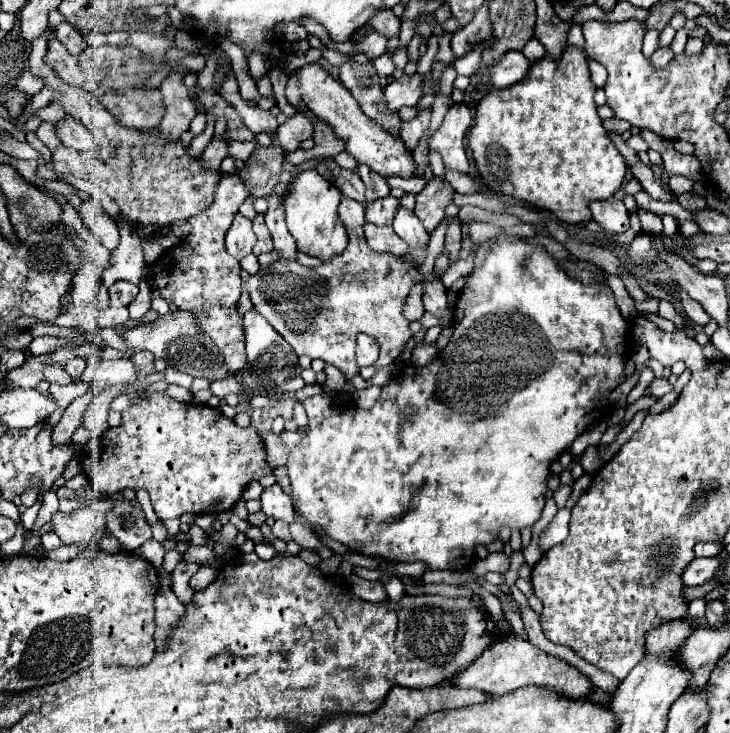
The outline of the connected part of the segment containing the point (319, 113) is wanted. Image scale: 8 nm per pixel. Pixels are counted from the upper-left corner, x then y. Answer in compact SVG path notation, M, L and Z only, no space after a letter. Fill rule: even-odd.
M318 63L304 65L298 73L300 79L300 93L306 107L322 121L326 121L334 135L346 143L346 153L350 153L358 163L368 165L382 177L410 177L414 171L412 153L404 147L402 139L382 131L376 123L372 123L358 107L352 93L332 75L328 75Z

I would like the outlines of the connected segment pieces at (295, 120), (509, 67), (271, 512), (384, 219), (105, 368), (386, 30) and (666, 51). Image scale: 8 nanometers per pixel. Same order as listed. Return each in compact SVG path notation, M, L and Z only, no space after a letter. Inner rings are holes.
M296 111L296 115L290 117L276 131L276 143L282 147L284 153L300 149L300 143L310 137L312 137L312 121L304 117L300 111Z
M508 51L508 55L500 59L500 63L494 63L488 69L488 79L494 89L504 89L524 79L528 69L530 69L530 61L520 51Z
M276 483L272 487L264 489L262 511L266 517L272 517L272 519L282 519L288 523L294 521L294 505L292 505L290 497Z
M388 195L366 207L366 219L376 225L392 225L392 219L394 219L398 207L400 207L400 201L394 199L392 195Z
M104 359L96 369L96 383L100 387L132 383L138 379L138 367L132 359Z
M378 11L374 19L370 19L370 25L374 27L376 33L384 35L386 39L392 39L400 33L400 19L392 11Z
M664 47L664 49L656 49L654 51L654 55L650 57L650 63L652 63L652 67L656 67L656 69L664 69L670 61L672 61L672 51L670 51L670 47Z

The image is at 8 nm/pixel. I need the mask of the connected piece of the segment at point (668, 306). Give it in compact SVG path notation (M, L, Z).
M656 298L659 301L659 310L658 315L661 318L671 320L676 325L677 322L680 322L682 320L682 317L675 311L672 304L666 300Z

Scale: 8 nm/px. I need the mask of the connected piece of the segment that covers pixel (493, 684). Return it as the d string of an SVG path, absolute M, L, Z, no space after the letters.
M510 635L506 639L492 643L488 649L482 651L482 655L478 655L474 659L474 663L470 663L466 669L460 669L452 679L448 679L448 683L456 685L456 687L474 687L492 697L504 695L508 691L514 691L514 689L526 687L526 685L546 687L568 699L582 699L592 689L592 683L578 669L574 669L572 665L568 665L562 659L546 655L532 643L520 639L518 635Z

